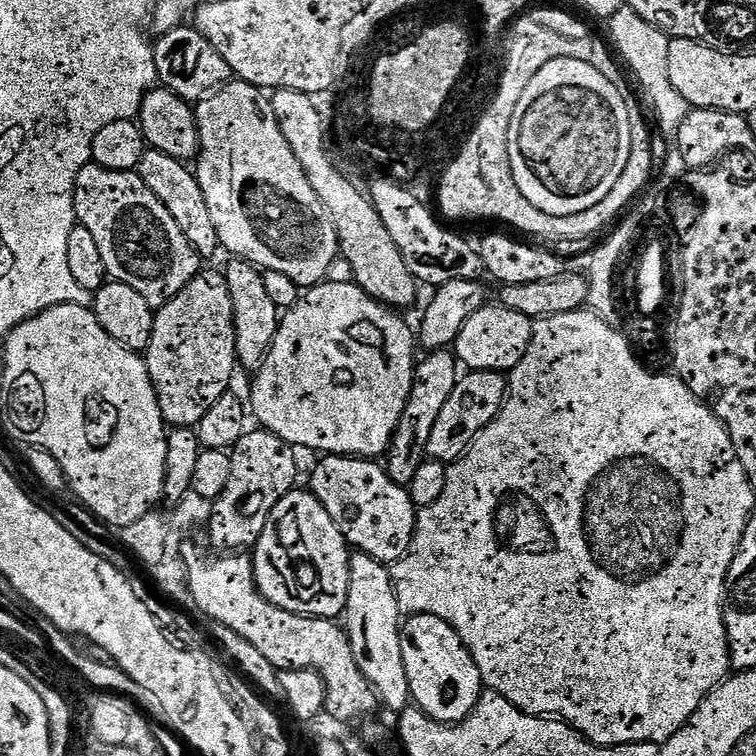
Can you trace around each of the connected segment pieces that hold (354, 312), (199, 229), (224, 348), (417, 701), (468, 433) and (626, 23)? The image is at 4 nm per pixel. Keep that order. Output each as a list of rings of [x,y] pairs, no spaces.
[[[355,283],[351,284],[317,284],[315,288],[309,288],[297,300],[296,305],[287,309],[279,317],[277,333],[274,334],[272,347],[265,354],[259,368],[255,369],[252,380],[252,404],[250,400],[250,412],[257,420],[259,427],[265,432],[278,434],[288,444],[297,449],[313,448],[316,454],[331,454],[334,456],[364,456],[383,457],[388,451],[388,443],[392,441],[394,430],[398,426],[398,418],[402,418],[402,410],[408,401],[408,395],[412,389],[412,373],[414,371],[414,359],[412,360],[412,344],[414,348],[414,332],[408,329],[408,324],[403,320],[403,315],[397,314],[388,305],[380,303],[374,297],[368,296]]]
[[[148,148],[140,159],[139,174],[142,182],[154,190],[154,198],[170,210],[170,218],[178,222],[178,230],[186,234],[186,242],[194,246],[194,250],[201,258],[208,258],[221,247],[216,229],[217,217],[210,210],[210,206],[204,197],[204,191],[198,181],[196,173],[183,160],[175,160],[170,154],[162,154],[157,148]]]
[[[200,271],[178,295],[170,298],[170,302],[155,309],[155,314],[146,363],[160,414],[165,425],[195,429],[202,414],[206,414],[206,410],[210,410],[210,406],[214,406],[214,402],[233,387],[232,375],[238,371],[230,290],[227,289],[223,271]]]
[[[434,614],[408,616],[400,629],[402,662],[406,662],[406,682],[410,682],[410,700],[431,720],[456,724],[465,720],[480,701],[482,677],[474,658],[455,632]]]
[[[465,371],[457,379],[450,399],[446,401],[446,406],[442,406],[438,419],[434,421],[430,438],[424,447],[427,459],[441,460],[447,465],[453,464],[468,449],[473,438],[490,422],[494,422],[505,399],[505,373]]]
[[[630,7],[619,8],[607,21],[606,28],[612,35],[610,44],[618,53],[619,59],[626,65],[627,71],[636,75],[636,80],[640,83],[639,91],[644,91],[643,99],[652,103],[652,108],[656,111],[656,120],[660,123],[660,128],[668,134],[675,134],[678,126],[682,126],[682,122],[686,118],[686,114],[690,110],[690,105],[686,102],[686,98],[682,98],[678,94],[678,90],[674,90],[674,82],[670,82],[670,70],[668,69],[668,41],[670,37],[662,30],[658,30],[654,26],[650,26],[650,22],[646,22],[640,17],[635,10]]]

